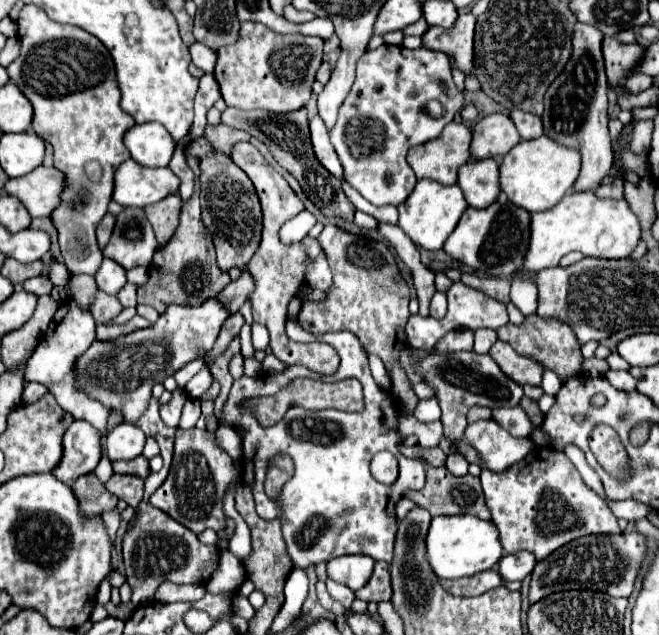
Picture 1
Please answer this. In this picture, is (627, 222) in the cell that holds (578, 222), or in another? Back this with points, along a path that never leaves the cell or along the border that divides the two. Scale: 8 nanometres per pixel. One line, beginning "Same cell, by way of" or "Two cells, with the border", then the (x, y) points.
Same cell, by way of (602, 219)

